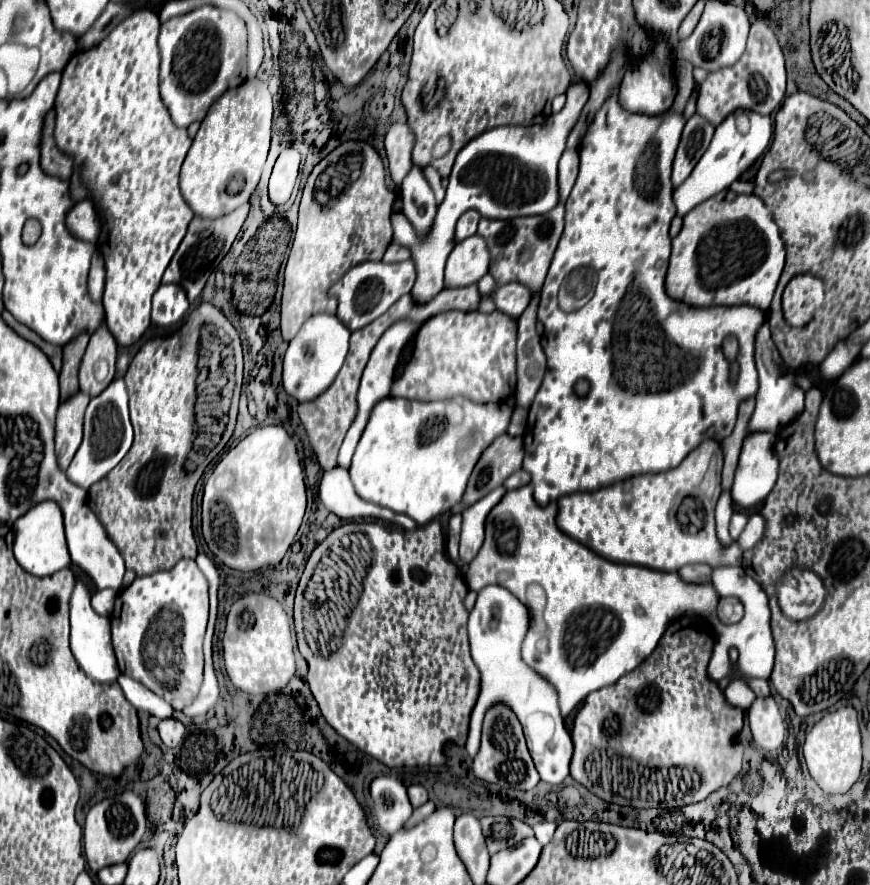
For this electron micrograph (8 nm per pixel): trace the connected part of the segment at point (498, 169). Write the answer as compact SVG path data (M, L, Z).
M575 83L567 89L567 103L557 115L553 115L553 121L549 119L547 123L533 127L495 127L471 139L471 143L467 143L455 159L445 199L437 207L435 223L427 235L419 235L415 227L407 223L401 211L391 215L393 241L405 245L411 251L417 269L417 281L413 287L415 301L425 303L443 289L443 269L451 249L455 247L457 219L467 209L479 209L479 199L515 199L515 217L543 215L557 205L557 163L565 151L567 135L579 119L587 99L589 87L585 83Z

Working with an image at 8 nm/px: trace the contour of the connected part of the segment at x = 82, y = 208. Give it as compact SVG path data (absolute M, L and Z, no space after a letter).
M83 199L83 201L75 203L67 211L65 223L67 223L67 229L71 231L71 235L75 235L77 239L95 243L97 237L99 237L101 223L99 223L97 211L93 207L93 201L89 201L89 199Z

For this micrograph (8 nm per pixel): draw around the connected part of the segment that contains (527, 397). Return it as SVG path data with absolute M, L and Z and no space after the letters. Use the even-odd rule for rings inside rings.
M541 291L533 297L527 311L519 317L515 403L517 403L517 407L525 407L525 409L531 407L533 397L541 387L543 371L547 369L547 357L543 355L541 337L539 337L539 333L535 329L539 297L541 297Z

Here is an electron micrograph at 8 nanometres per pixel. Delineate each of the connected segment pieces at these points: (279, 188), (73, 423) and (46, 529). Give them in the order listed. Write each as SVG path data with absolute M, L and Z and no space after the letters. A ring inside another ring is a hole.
M295 149L281 151L269 179L269 199L273 205L283 205L289 201L299 173L299 163L301 163L299 151Z
M77 393L69 401L59 405L57 411L57 429L55 429L55 451L61 471L65 471L79 449L83 439L83 415L89 403L89 395Z
M43 501L27 511L27 515L19 517L15 521L15 545L13 553L19 565L37 577L53 575L55 571L71 565L71 555L67 551L67 539L65 539L65 527L63 527L63 513L61 507L53 501Z

